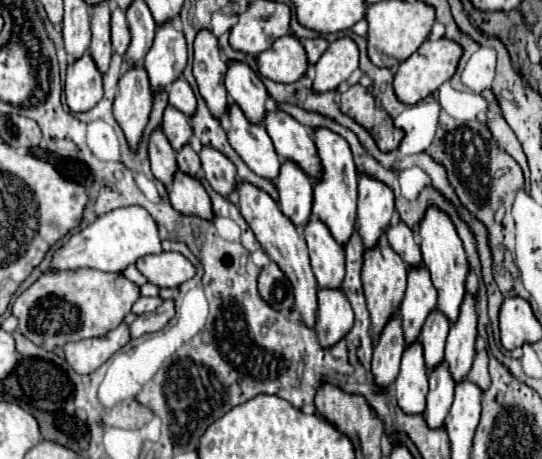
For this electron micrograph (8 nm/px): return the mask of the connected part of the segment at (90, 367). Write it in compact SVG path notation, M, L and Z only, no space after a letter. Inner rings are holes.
M123 321L115 331L109 331L103 337L81 339L75 343L65 343L63 353L65 359L77 373L91 373L101 367L115 351L119 351L125 343L129 343L129 325Z

